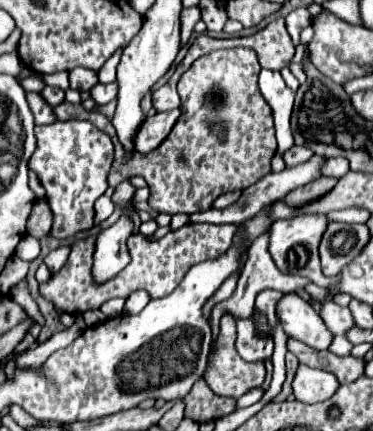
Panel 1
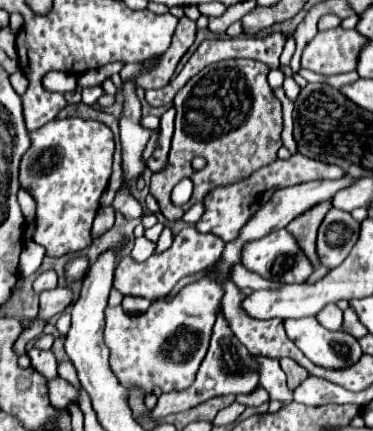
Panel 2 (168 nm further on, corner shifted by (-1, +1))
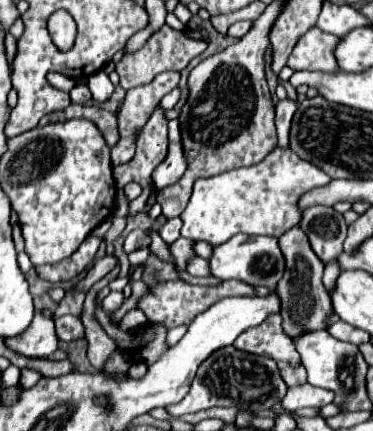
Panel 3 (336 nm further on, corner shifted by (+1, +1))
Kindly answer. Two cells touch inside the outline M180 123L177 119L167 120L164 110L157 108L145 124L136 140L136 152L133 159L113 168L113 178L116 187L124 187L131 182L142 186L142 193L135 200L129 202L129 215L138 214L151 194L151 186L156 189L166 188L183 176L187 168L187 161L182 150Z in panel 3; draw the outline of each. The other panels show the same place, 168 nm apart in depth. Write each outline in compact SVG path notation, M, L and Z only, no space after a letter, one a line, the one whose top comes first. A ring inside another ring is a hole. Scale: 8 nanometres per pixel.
M157 108L145 124L136 140L133 159L113 168L116 187L124 187L131 182L142 186L142 193L129 202L129 215L138 214L151 194L152 173L165 159L168 152L168 120L164 110Z
M177 119L168 120L168 152L152 173L152 185L156 189L166 188L179 181L186 171L187 161L181 140L180 123Z

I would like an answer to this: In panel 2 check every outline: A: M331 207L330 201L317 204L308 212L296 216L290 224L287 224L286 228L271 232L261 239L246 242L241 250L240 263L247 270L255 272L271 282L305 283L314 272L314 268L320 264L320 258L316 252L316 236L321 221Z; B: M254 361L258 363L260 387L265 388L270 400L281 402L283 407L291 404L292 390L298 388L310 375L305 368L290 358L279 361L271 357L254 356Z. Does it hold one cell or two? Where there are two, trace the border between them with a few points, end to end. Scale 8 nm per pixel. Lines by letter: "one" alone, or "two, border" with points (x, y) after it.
A: two, border (286, 228), (286, 231), (296, 241), (314, 267)
B: two, border (279, 361), (278, 364), (285, 373), (286, 385), (291, 390)

